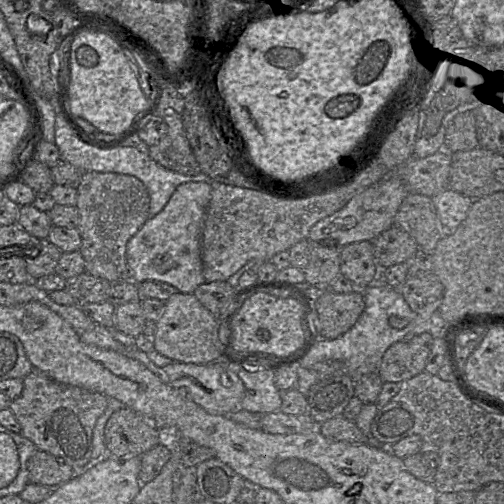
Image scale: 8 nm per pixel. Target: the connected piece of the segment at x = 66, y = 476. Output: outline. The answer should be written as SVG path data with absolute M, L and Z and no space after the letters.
M36 450L27 462L28 483L56 489L75 475L75 469L47 452Z

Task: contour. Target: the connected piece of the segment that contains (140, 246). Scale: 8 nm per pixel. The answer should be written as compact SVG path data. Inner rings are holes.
M189 182L176 188L166 206L154 217L150 217L128 241L126 260L130 270L130 280L136 284L145 281L160 281L177 289L180 293L192 294L205 283L201 258L203 222L211 199L211 182Z

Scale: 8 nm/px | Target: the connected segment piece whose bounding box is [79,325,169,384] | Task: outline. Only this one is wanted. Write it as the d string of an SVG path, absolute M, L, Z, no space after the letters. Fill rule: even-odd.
M96 325L91 331L86 331L79 337L85 344L113 350L139 361L163 382L169 384L169 380L162 368L156 366L150 361L146 353L141 352L134 346L135 338L125 335L116 329L108 329L100 325Z

